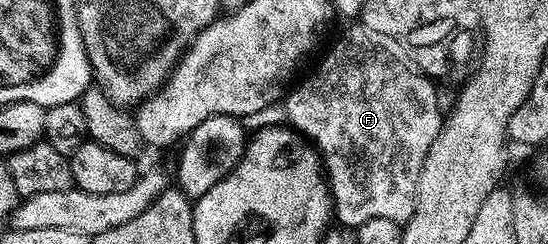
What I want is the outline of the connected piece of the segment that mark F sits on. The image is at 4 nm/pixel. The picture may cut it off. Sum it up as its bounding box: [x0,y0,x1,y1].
[285,24,444,228]

